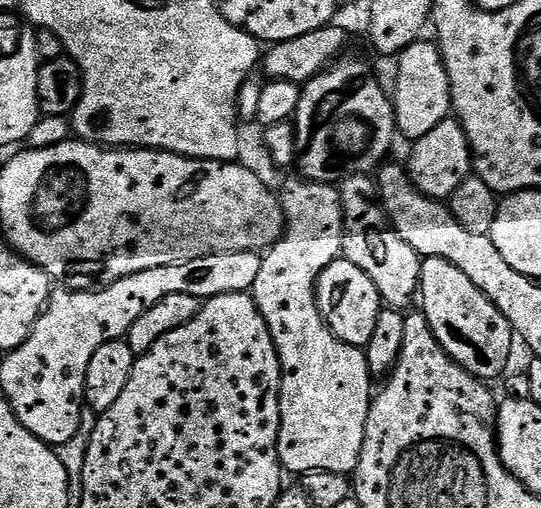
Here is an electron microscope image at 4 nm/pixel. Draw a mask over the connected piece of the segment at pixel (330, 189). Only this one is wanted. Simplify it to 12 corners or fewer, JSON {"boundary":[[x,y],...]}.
{"boundary":[[293,175],[252,296],[282,368],[287,474],[353,474],[365,352],[318,309],[342,195]]}

